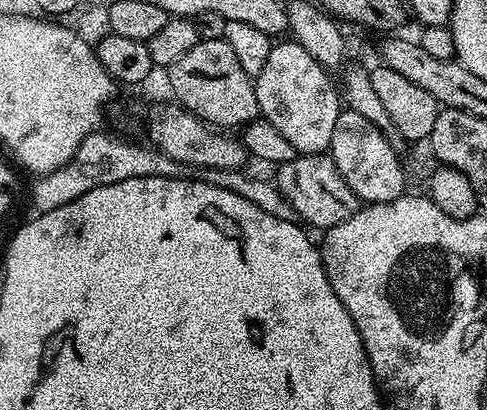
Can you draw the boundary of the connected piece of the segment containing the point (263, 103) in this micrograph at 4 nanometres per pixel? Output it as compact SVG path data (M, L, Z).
M296 41L274 42L263 73L255 76L253 88L257 98L260 118L271 121L294 149L303 155L319 155L329 150L331 133L335 133L335 121L343 110L339 91L329 80L330 72L303 49Z

